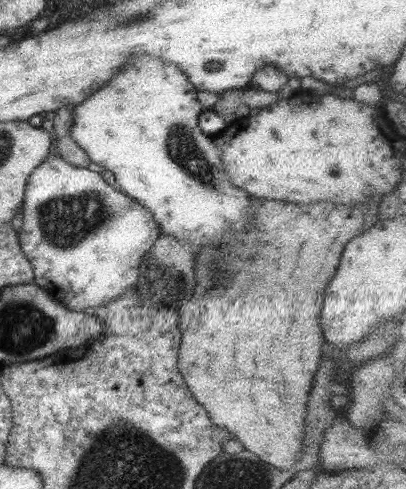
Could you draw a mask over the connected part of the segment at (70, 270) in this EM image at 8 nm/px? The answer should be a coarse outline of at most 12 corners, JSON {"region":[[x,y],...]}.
{"region":[[48,157],[19,247],[67,309],[136,290],[151,212]]}

